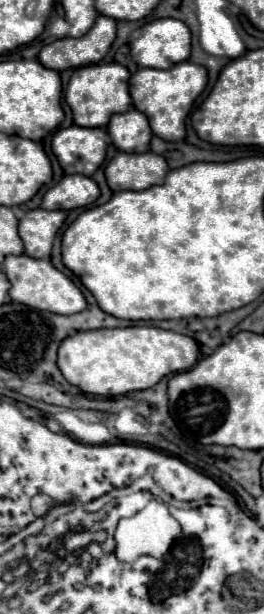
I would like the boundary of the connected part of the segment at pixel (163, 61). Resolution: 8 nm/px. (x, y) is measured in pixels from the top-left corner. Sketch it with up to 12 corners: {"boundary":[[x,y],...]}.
{"boundary":[[173,17],[145,23],[131,41],[139,67],[187,61],[189,27]]}

